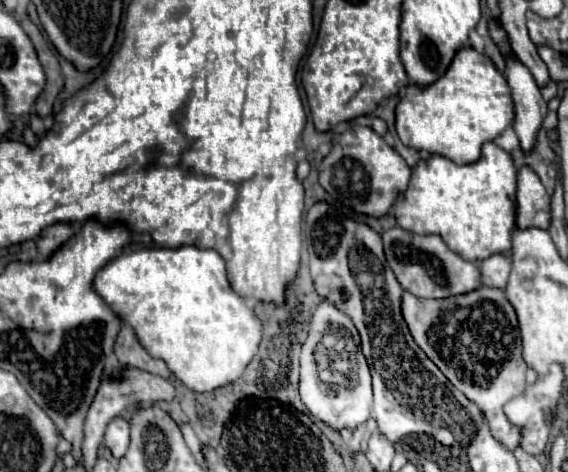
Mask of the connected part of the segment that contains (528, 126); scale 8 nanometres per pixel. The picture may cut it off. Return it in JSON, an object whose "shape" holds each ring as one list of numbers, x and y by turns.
{"shape":[[516,57,506,61,508,61,506,79,512,89,512,99,516,103,514,131,520,141,520,149,530,151,536,145,536,137,542,127,542,119,548,113,548,107,540,95,540,89,532,73]]}

